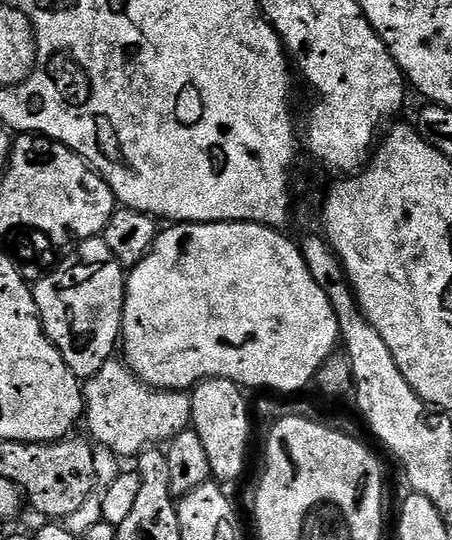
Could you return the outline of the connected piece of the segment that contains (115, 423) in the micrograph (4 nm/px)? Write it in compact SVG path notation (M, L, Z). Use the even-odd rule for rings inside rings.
M113 356L106 364L102 364L102 368L94 372L94 376L83 379L82 389L84 392L83 421L86 426L88 422L89 432L87 433L91 441L97 447L105 446L110 453L117 454L120 458L135 459L143 450L171 442L174 436L178 436L192 425L191 393L179 390L158 390L146 386L132 373L128 363L116 356Z

